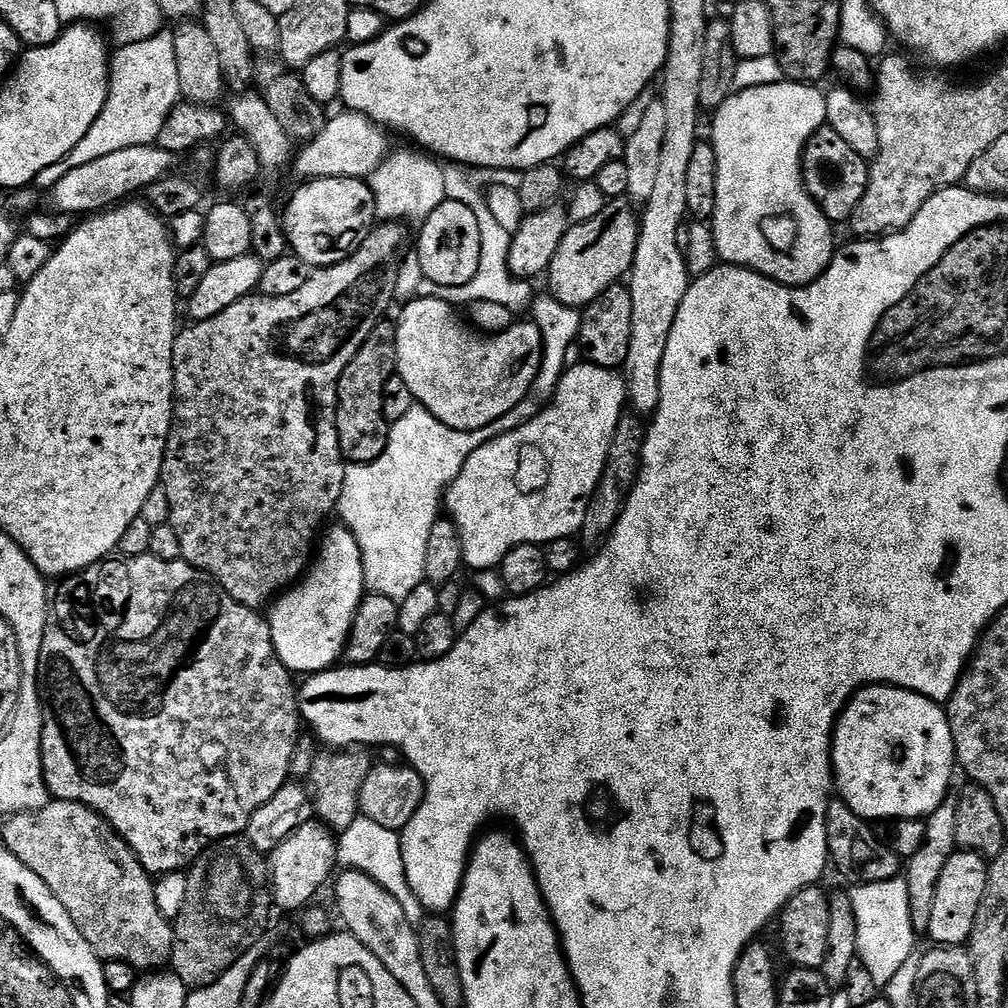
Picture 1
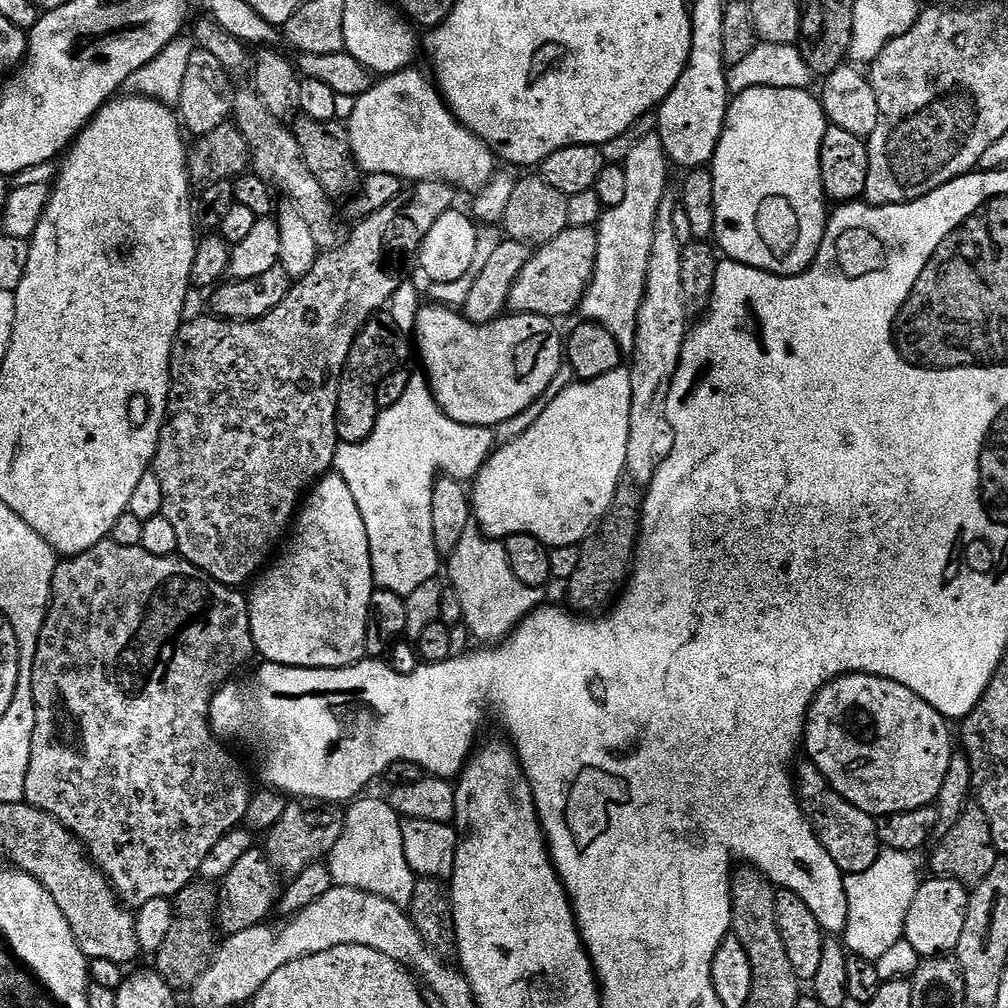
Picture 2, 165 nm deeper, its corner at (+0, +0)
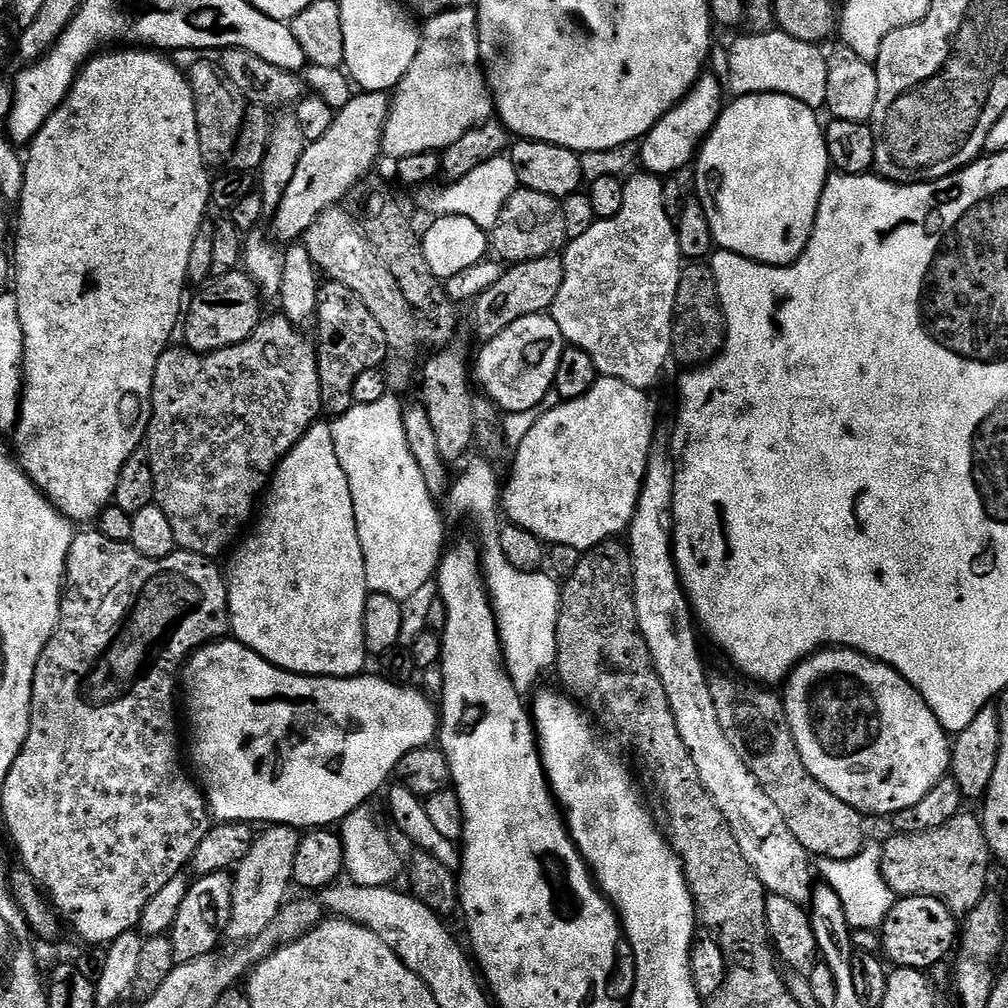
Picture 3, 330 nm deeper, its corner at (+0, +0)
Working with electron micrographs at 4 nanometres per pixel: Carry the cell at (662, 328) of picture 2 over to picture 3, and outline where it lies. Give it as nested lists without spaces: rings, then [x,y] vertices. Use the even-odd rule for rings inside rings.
[[[660,450],[650,454],[644,484],[640,487],[640,497],[626,533],[628,559],[632,562],[636,627],[650,650],[652,665],[668,699],[678,734],[698,770],[698,778],[708,797],[723,814],[728,829],[734,834],[746,862],[756,871],[765,893],[808,906],[814,900],[814,868],[808,865],[810,853],[797,842],[794,834],[790,834],[786,818],[782,818],[778,806],[770,802],[766,790],[758,778],[754,778],[738,750],[730,746],[730,738],[726,738],[712,707],[712,696],[708,693],[710,676],[704,673],[700,648],[696,645],[694,613],[676,570],[676,557],[672,555],[676,461],[669,453],[668,456]]]

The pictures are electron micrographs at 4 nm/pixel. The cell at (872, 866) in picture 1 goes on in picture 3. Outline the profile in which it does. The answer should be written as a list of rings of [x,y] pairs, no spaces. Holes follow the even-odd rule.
[[[713,675],[709,679],[708,693],[712,696],[712,707],[726,738],[730,738],[730,746],[738,750],[754,778],[758,778],[766,790],[770,802],[778,806],[782,818],[786,818],[790,834],[794,834],[797,842],[816,858],[849,860],[863,852],[866,847],[865,817],[830,794],[806,770],[792,732],[788,729],[783,699],[767,687],[753,686],[732,676]]]

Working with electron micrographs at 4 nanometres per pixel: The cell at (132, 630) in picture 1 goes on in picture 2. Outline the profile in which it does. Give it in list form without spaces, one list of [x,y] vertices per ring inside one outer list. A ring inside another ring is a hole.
[[[111,538],[103,540],[98,546],[86,550],[77,556],[69,556],[61,559],[56,566],[56,573],[52,579],[52,598],[48,602],[48,613],[42,626],[42,634],[38,638],[38,650],[34,654],[34,674],[32,675],[32,693],[34,694],[34,738],[30,746],[30,766],[26,770],[26,790],[24,791],[23,803],[34,806],[62,822],[68,831],[84,845],[91,861],[99,868],[107,880],[112,883],[112,888],[117,894],[121,905],[135,910],[146,906],[146,902],[151,902],[153,898],[174,898],[182,889],[197,879],[202,862],[206,859],[206,854],[214,849],[218,840],[232,829],[239,829],[244,824],[244,815],[248,809],[248,804],[252,801],[253,785],[248,785],[248,776],[244,773],[244,768],[227,752],[225,745],[212,732],[212,723],[208,720],[210,706],[217,688],[221,684],[229,683],[237,675],[236,668],[243,664],[248,664],[252,656],[257,655],[256,643],[250,630],[250,618],[248,617],[248,601],[243,591],[227,588],[224,584],[216,580],[210,580],[202,570],[198,570],[190,561],[174,556],[155,556],[147,552],[145,548],[135,548],[134,546],[118,546]]]

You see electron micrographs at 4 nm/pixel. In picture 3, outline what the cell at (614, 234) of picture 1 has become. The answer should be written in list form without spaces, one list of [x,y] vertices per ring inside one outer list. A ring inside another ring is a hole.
[[[559,255],[543,256],[530,262],[513,264],[474,301],[476,308],[472,312],[472,328],[480,342],[498,338],[502,330],[506,330],[518,318],[523,316],[539,316],[547,313],[552,307],[554,298],[558,296],[560,279],[564,276],[564,262]]]

